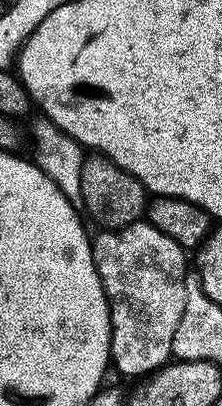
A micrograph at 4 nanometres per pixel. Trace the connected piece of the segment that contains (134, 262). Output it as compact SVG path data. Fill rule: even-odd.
M146 222L98 234L91 249L111 308L114 371L123 376L150 378L173 360L173 338L177 338L177 326L181 326L187 301L188 253L173 238L165 238L161 230Z

